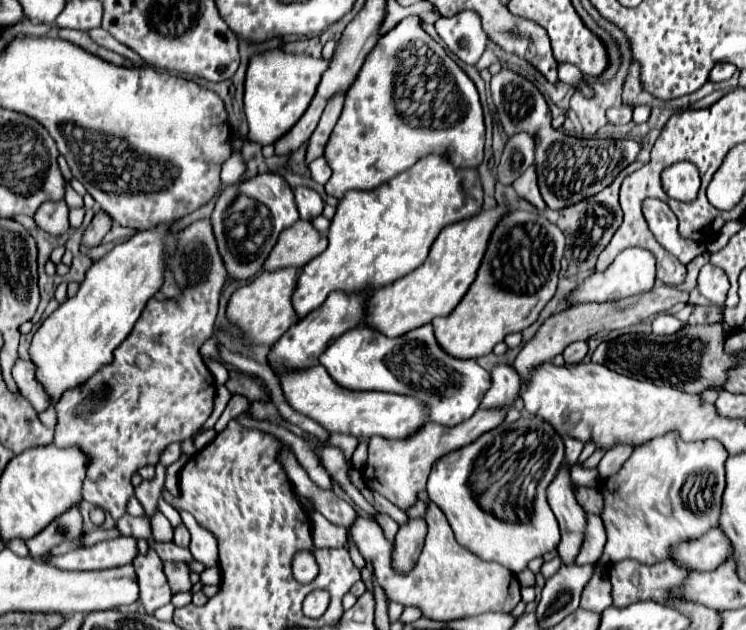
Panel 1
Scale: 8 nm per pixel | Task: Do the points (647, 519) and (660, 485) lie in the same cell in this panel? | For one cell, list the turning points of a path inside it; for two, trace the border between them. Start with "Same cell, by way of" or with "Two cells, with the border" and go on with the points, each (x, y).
Same cell, by way of (644, 500)

